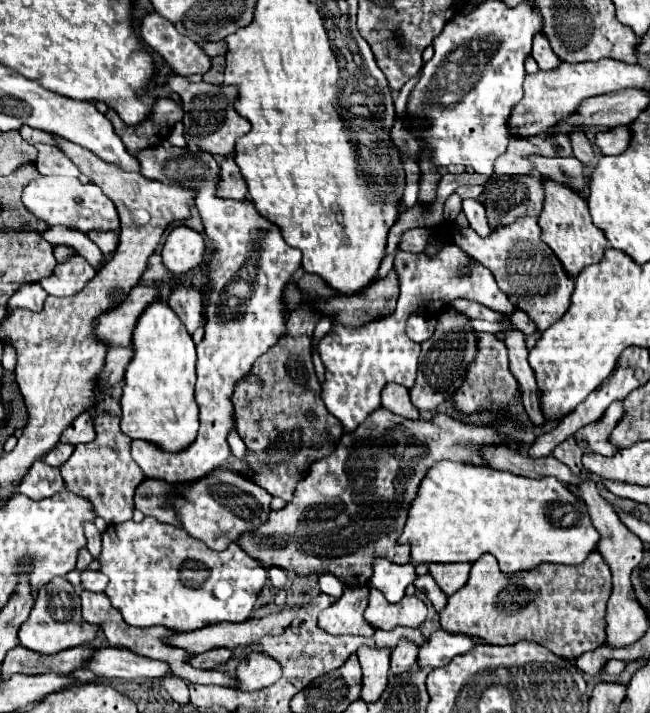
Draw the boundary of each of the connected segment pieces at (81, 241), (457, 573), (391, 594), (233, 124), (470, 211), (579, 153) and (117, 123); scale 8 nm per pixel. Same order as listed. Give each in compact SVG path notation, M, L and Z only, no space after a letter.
M50 227L46 233L42 233L42 237L48 239L52 245L74 247L82 257L90 261L92 267L98 267L98 259L102 257L102 251L98 251L98 247L94 247L94 243L90 243L90 239L86 239L84 233L78 233L76 229L70 227Z
M430 563L428 565L428 573L432 573L434 581L438 583L438 587L446 593L446 595L452 595L456 593L458 589L462 589L468 581L468 575L470 575L470 563Z
M374 559L374 575L370 579L370 587L384 593L390 603L398 603L406 591L406 587L416 579L414 565L396 565L388 559Z
M174 75L170 77L170 89L176 91L180 95L180 99L184 101L184 137L188 141L190 147L196 147L200 151L208 151L212 155L228 155L232 153L234 149L234 143L238 137L246 135L250 131L250 121L244 119L236 109L234 109L234 103L238 99L238 89L234 85L212 85L212 83L190 83L186 77L180 77L180 75Z
M464 199L464 215L466 215L470 227L480 237L486 237L486 235L492 233L490 225L488 225L488 219L486 219L486 211L484 211L484 207L476 199Z
M574 131L572 137L572 149L574 149L574 157L582 161L582 165L588 165L594 159L594 149L590 145L590 141L586 139L586 135L582 131Z
M158 99L150 119L144 123L138 123L134 127L128 127L126 123L122 123L122 119L118 117L116 111L108 111L106 115L114 123L114 131L126 145L128 153L132 157L136 157L138 151L156 147L162 141L166 141L174 123L178 123L182 119L182 107L178 107L172 99Z

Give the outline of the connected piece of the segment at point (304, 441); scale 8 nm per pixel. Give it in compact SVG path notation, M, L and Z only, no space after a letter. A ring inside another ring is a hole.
M304 303L286 317L286 333L262 355L250 373L238 381L232 403L234 423L248 453L244 459L230 457L222 469L232 469L256 485L264 487L272 497L292 499L292 493L308 471L310 463L330 455L342 437L342 425L326 411L320 397L320 383L312 365L312 331L318 323L318 311Z

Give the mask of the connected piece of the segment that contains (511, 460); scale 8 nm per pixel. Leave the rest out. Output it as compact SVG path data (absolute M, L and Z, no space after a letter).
M486 445L480 451L482 451L482 457L488 459L488 465L492 469L502 469L514 475L534 477L534 479L552 475L552 477L558 477L566 485L578 485L584 479L582 475L580 477L572 475L572 471L568 471L564 463L554 459L554 455L548 455L546 459L530 459L524 453L510 451L508 447L494 447L494 445Z

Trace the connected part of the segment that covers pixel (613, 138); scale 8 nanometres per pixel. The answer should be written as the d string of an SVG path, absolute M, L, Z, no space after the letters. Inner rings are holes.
M614 127L610 131L602 131L596 135L596 145L600 147L602 155L618 155L628 149L632 139L630 127Z

